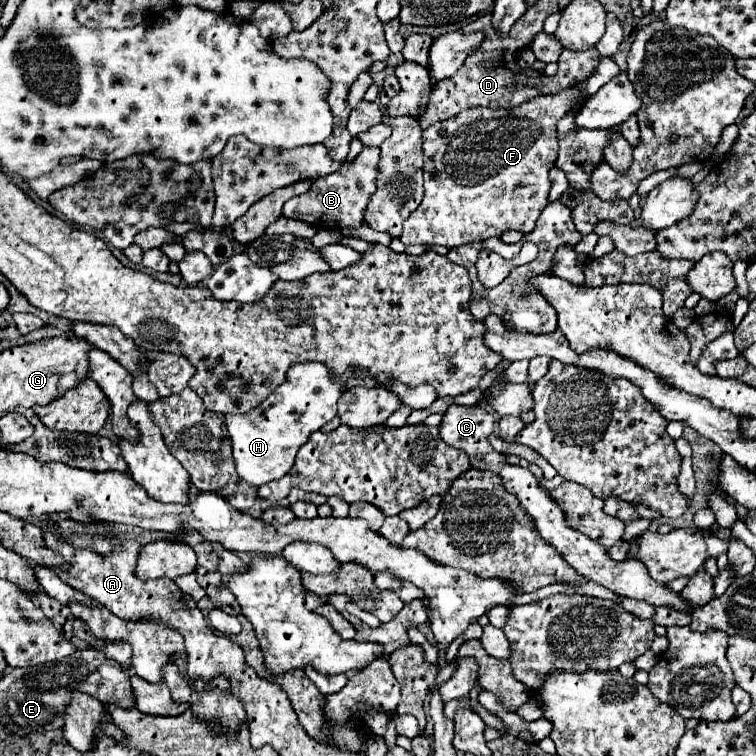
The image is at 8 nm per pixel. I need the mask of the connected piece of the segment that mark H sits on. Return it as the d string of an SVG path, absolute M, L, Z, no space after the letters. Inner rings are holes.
M320 361L294 363L286 373L286 381L260 407L244 415L226 415L238 475L250 485L282 479L292 469L296 453L308 437L337 415L338 397L346 381L364 377L366 371L358 367L348 367L342 375L334 375L326 363Z

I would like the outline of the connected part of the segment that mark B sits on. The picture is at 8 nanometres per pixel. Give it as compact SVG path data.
M364 147L354 163L344 163L340 171L328 177L316 179L304 195L292 197L284 205L284 217L310 223L314 229L338 229L338 227L358 227L364 223L364 209L370 195L376 191L376 163L380 159L378 147Z

